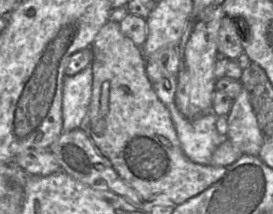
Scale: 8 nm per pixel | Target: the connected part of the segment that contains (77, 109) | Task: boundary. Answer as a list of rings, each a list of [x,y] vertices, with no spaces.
[[[91,65],[72,76],[65,75],[62,87],[63,132],[69,132],[79,127],[87,131],[92,82]]]

